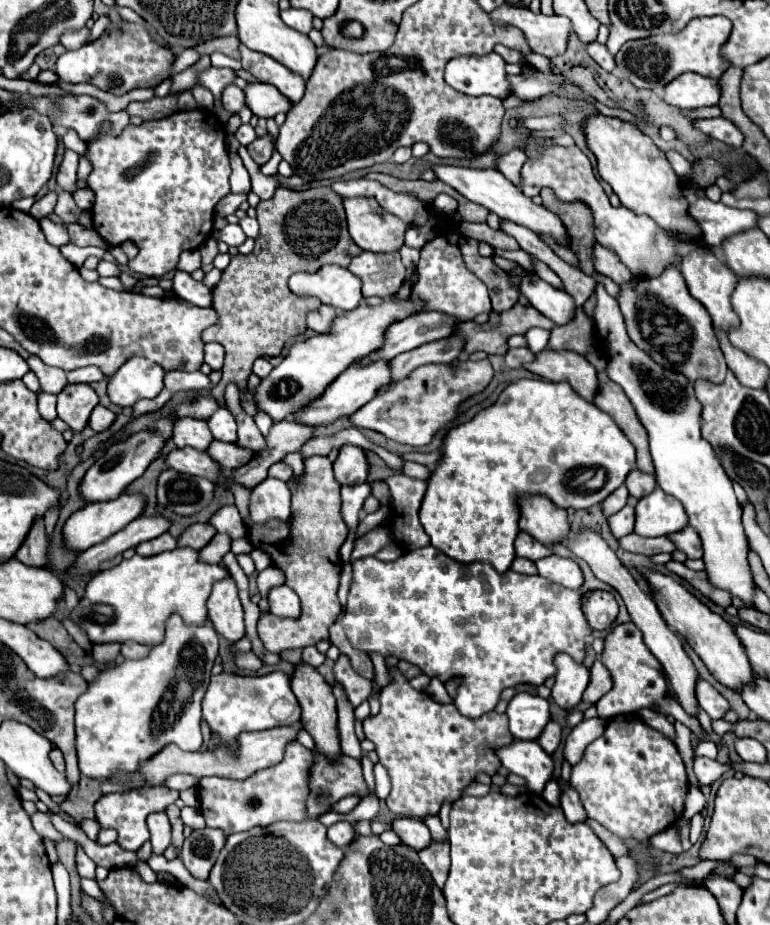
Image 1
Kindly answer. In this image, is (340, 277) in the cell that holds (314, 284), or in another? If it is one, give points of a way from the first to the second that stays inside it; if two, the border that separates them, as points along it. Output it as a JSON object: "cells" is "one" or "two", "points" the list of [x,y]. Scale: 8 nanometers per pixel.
{"cells":"one","points":[[329,287]]}

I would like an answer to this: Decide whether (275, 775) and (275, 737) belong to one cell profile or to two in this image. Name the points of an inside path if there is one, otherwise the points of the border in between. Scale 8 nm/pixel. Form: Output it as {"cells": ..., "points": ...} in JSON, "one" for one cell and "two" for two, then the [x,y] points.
{"cells":"two","points":[[199,779],[219,776],[232,780],[246,780],[246,778],[260,770],[265,770],[270,766],[279,764],[284,759],[286,746],[297,741]]}

